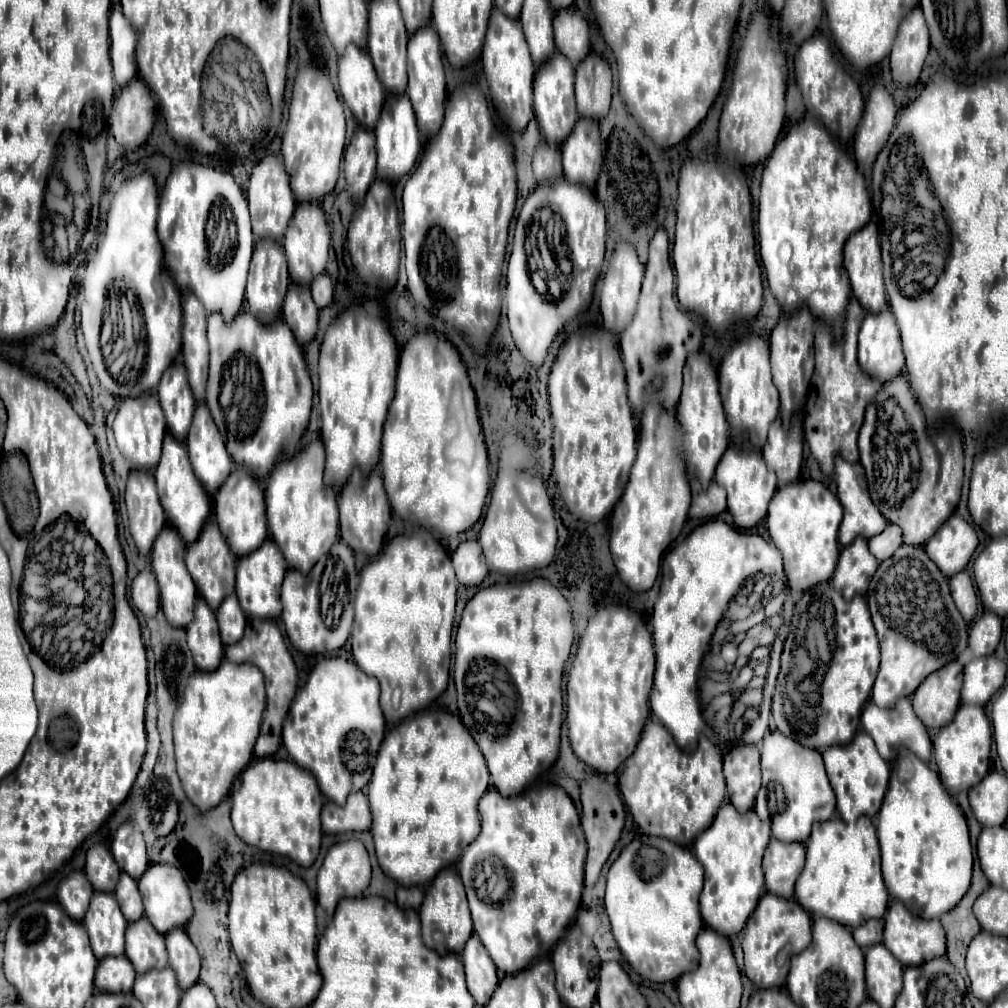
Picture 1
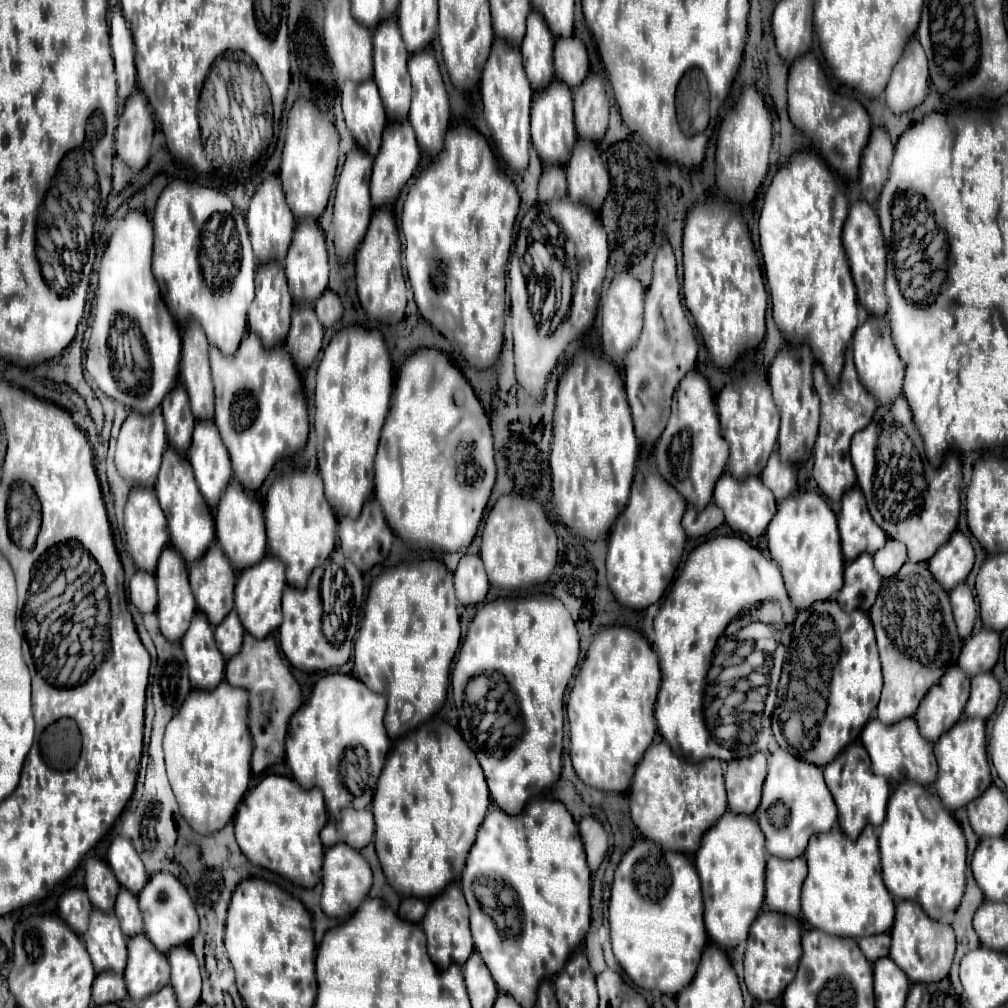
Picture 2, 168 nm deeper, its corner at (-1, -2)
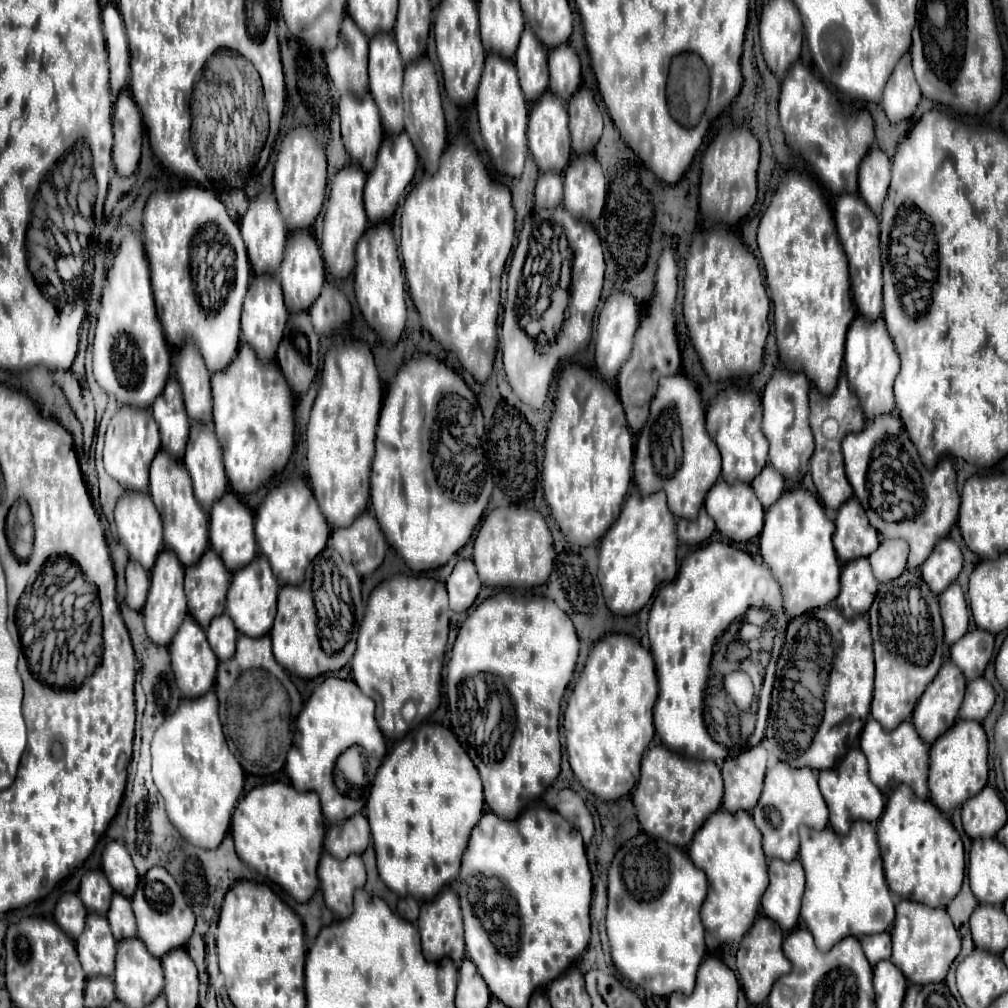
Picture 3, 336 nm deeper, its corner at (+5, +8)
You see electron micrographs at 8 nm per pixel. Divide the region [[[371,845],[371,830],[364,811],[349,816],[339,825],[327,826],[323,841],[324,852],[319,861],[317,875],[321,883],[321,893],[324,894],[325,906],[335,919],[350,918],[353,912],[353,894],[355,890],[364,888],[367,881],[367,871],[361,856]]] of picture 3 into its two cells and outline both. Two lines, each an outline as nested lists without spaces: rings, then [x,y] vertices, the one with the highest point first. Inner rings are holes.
[[[365,812],[349,816],[339,825],[327,826],[323,850],[344,861],[349,855],[362,856],[371,846],[371,830]]]
[[[324,851],[317,875],[326,908],[335,919],[350,918],[353,912],[353,894],[355,890],[364,888],[367,881],[367,871],[361,856],[352,854],[344,861],[339,861]]]

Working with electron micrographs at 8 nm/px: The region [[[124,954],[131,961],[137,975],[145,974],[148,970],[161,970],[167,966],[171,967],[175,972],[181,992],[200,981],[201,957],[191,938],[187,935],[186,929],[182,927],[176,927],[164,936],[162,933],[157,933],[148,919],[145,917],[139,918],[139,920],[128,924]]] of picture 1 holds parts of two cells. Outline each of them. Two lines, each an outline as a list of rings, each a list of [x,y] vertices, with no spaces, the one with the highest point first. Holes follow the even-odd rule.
[[[145,917],[128,924],[124,954],[131,961],[137,975],[168,966],[164,935],[157,933]]]
[[[182,927],[166,933],[164,940],[168,952],[168,966],[175,972],[177,984],[183,992],[200,981],[201,957],[186,929]]]

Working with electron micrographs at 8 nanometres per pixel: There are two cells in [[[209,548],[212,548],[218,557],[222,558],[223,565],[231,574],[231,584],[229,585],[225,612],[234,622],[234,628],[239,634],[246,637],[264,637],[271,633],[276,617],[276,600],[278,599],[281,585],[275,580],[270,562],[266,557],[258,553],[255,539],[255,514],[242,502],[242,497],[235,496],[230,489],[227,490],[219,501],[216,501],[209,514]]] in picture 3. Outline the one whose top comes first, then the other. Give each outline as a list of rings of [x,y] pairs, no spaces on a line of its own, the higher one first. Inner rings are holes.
[[[230,489],[219,501],[216,501],[209,514],[209,548],[222,558],[229,574],[246,567],[258,554],[255,539],[255,514],[242,502],[242,497],[235,496]]]
[[[259,553],[250,564],[231,574],[231,584],[227,592],[225,612],[234,622],[234,628],[239,634],[258,638],[271,633],[272,625],[275,622],[276,600],[280,589],[281,585],[274,578],[270,562]]]

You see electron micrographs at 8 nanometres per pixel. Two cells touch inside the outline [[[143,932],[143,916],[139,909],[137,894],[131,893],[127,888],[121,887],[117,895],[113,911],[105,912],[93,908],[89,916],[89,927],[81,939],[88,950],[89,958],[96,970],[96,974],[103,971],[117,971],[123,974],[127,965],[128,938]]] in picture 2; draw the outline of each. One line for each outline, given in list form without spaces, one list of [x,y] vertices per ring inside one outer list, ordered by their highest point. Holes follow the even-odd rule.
[[[121,887],[117,895],[113,912],[120,920],[120,927],[127,938],[143,932],[143,916],[139,909],[137,894]]]
[[[93,908],[89,927],[81,939],[88,950],[96,974],[117,971],[123,974],[127,965],[127,941],[120,927],[120,920],[113,911]]]

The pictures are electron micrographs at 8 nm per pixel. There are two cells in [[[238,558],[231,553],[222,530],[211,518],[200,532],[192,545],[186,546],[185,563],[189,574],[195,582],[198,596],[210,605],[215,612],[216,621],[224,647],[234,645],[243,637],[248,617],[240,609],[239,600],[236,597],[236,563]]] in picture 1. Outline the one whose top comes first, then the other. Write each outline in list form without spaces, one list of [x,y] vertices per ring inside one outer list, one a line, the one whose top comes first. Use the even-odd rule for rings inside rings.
[[[211,518],[205,524],[200,532],[199,538],[196,538],[192,545],[186,546],[185,563],[189,574],[195,582],[198,596],[210,605],[210,609],[216,612],[221,606],[224,598],[236,594],[236,563],[238,558],[231,553],[226,539],[224,539],[222,530],[219,529],[216,522]]]
[[[236,594],[224,598],[221,606],[216,609],[215,616],[224,647],[234,645],[243,637],[248,617],[240,609]]]

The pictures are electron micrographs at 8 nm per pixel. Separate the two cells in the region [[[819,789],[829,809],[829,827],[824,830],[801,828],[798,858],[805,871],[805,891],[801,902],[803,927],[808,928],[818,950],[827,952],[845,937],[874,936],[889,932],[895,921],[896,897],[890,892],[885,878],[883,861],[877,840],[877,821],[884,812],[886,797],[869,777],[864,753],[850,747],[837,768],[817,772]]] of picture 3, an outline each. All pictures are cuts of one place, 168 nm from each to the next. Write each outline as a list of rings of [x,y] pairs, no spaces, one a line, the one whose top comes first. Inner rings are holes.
[[[850,747],[845,757],[838,761],[837,768],[817,772],[819,789],[829,809],[829,827],[835,833],[846,835],[855,821],[864,820],[877,824],[884,812],[886,797],[869,777],[869,766],[864,753],[857,747]]]
[[[858,820],[851,825],[849,833],[840,835],[831,827],[824,830],[801,828],[798,858],[805,871],[805,891],[801,902],[803,927],[808,928],[818,950],[827,952],[845,937],[874,936],[889,932],[895,921],[896,897],[890,892],[885,878],[883,861],[877,840],[877,826]]]

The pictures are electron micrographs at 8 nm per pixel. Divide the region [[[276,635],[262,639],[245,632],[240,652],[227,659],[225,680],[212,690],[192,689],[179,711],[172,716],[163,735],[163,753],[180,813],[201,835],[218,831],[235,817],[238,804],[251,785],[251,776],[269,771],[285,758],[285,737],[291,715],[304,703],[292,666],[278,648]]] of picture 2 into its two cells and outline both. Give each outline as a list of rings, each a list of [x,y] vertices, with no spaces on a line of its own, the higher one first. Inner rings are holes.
[[[245,632],[240,652],[227,659],[225,681],[249,691],[249,725],[253,736],[251,768],[254,775],[269,771],[285,758],[285,737],[291,715],[304,703],[292,666],[278,648],[276,635],[262,639]]]
[[[223,680],[212,690],[192,689],[179,711],[172,716],[163,735],[163,753],[169,779],[180,813],[201,835],[218,831],[235,817],[238,804],[251,785],[253,736],[249,725],[249,691]]]

